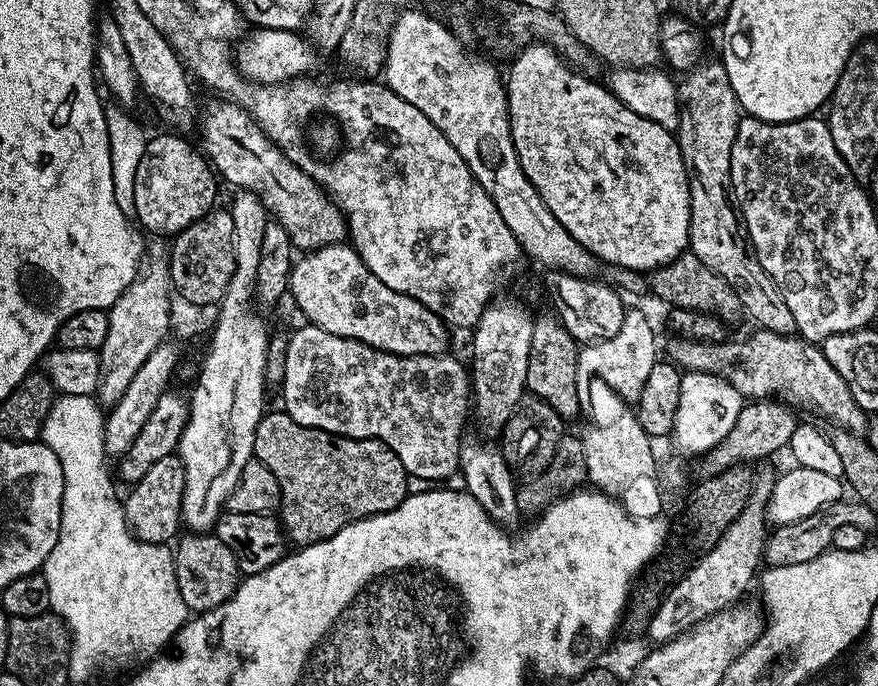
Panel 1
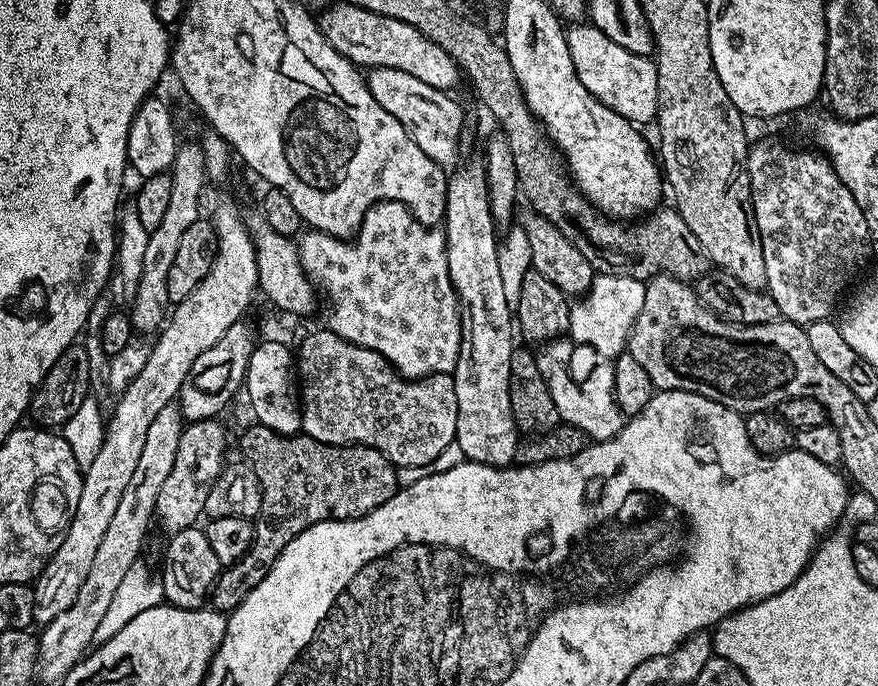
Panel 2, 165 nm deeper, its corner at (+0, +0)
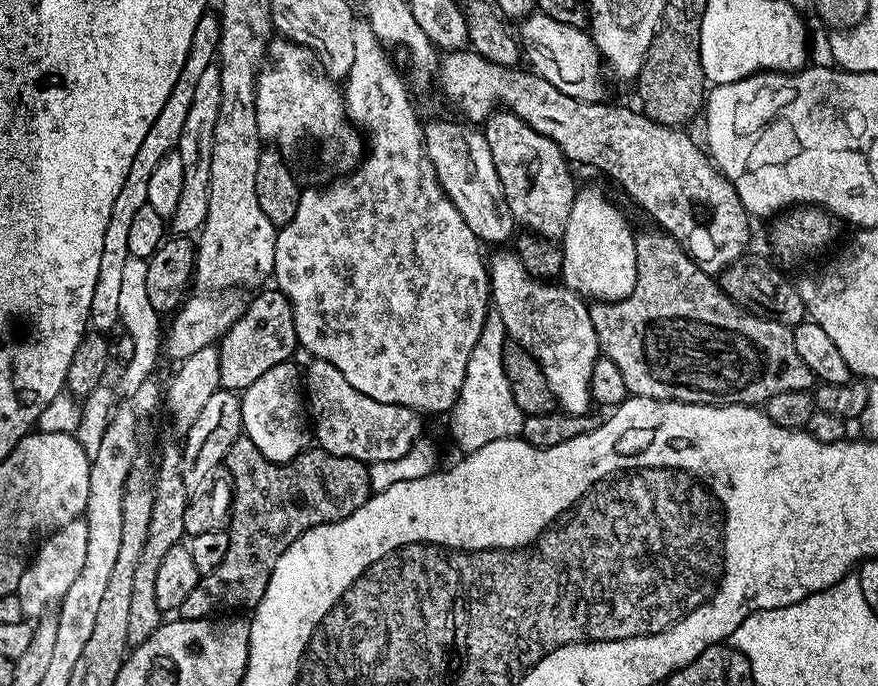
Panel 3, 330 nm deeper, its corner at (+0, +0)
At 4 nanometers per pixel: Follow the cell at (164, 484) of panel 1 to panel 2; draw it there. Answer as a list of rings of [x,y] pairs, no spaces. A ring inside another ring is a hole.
[[[219,419],[194,420],[185,427],[178,442],[178,454],[174,458],[174,466],[170,470],[166,482],[162,482],[162,490],[158,490],[155,519],[165,528],[165,533],[181,532],[193,527],[196,519],[204,516],[206,494],[210,494],[210,486],[214,486],[225,467],[224,436],[220,433]]]

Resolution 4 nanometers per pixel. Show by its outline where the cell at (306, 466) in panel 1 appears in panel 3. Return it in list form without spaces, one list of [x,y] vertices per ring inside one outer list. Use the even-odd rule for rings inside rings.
[[[241,434],[224,455],[223,467],[232,477],[232,522],[228,525],[230,550],[214,574],[201,576],[190,598],[178,610],[181,620],[206,620],[221,614],[255,610],[266,594],[270,574],[286,550],[306,530],[336,524],[352,516],[373,495],[369,465],[363,460],[309,447],[285,464],[266,459],[256,440]]]

